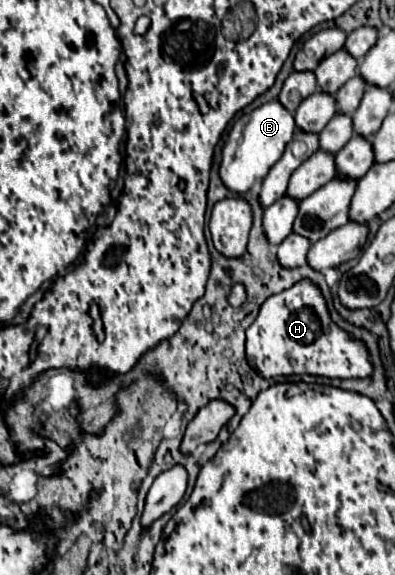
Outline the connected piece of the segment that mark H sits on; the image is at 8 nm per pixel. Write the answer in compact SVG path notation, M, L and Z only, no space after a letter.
M308 279L264 301L256 321L246 329L246 359L264 379L304 373L328 379L372 375L364 343L350 339L346 331L330 319L320 289Z

